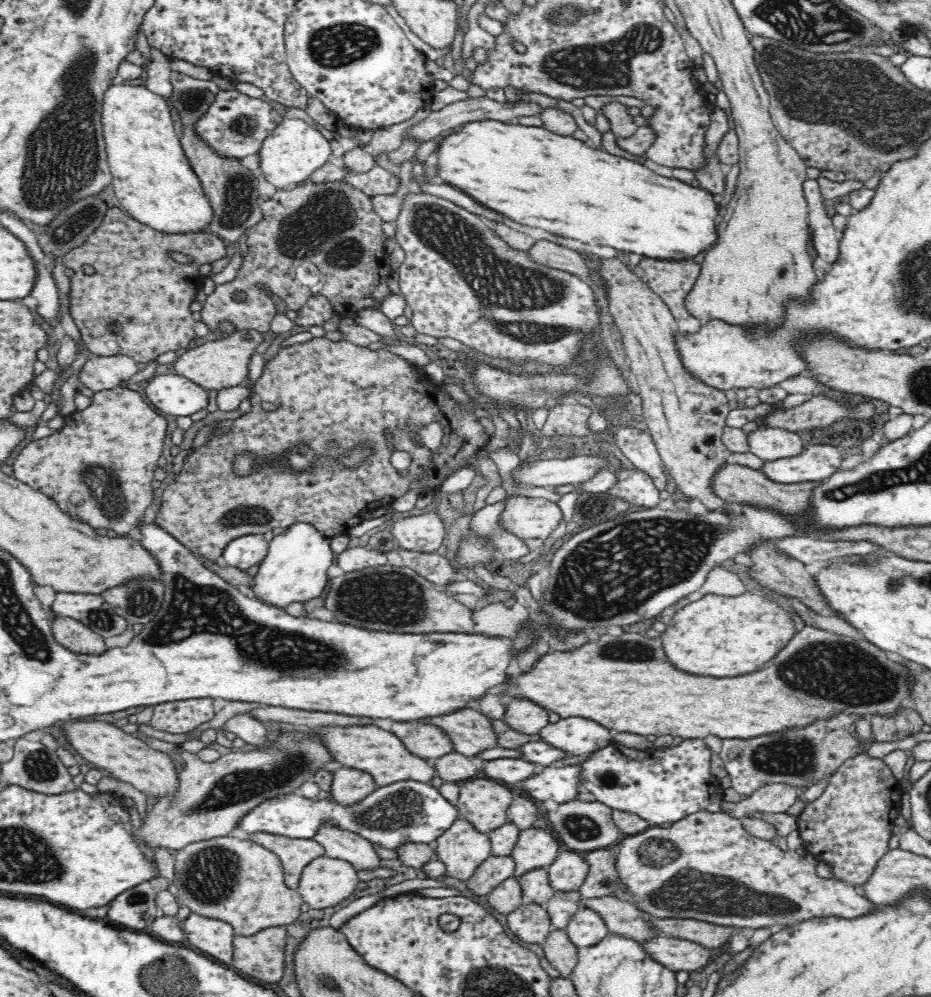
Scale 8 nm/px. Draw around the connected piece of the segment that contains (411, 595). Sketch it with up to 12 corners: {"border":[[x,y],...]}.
{"border":[[410,568],[328,582],[338,622],[475,634],[471,610]]}

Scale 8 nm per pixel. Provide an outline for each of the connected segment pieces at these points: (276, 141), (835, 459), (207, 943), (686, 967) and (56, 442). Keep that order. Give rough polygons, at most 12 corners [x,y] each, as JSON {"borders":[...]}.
{"borders":[[[290,117],[263,140],[258,168],[292,189],[330,160],[330,141]],[[810,444],[765,461],[774,482],[824,480],[849,460],[838,446]],[[191,912],[185,940],[226,964],[232,962],[230,924]],[[658,934],[643,947],[674,973],[710,961],[710,948]],[[95,392],[13,477],[92,529],[135,534],[166,418]]]}

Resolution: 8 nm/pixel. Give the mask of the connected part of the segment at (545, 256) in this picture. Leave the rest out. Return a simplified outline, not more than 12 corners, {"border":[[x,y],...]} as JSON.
{"border":[[537,241],[528,256],[540,264],[590,279],[580,253]]}

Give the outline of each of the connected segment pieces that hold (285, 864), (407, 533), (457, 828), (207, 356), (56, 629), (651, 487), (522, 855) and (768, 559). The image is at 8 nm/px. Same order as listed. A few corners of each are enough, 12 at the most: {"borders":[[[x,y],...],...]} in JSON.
{"borders":[[[256,831],[250,840],[278,855],[294,891],[304,866],[325,855],[314,839]],[[438,512],[391,526],[396,546],[441,552],[445,522]],[[456,819],[434,844],[447,877],[468,880],[491,854],[488,832]],[[239,330],[185,351],[179,375],[206,390],[245,384],[264,342]],[[54,618],[56,642],[78,654],[102,654],[110,643],[79,620]],[[644,471],[616,472],[615,500],[646,509],[660,506],[659,491]],[[546,826],[521,830],[514,877],[547,868],[563,845]],[[776,543],[750,552],[751,576],[780,595],[833,614],[806,566]]]}

